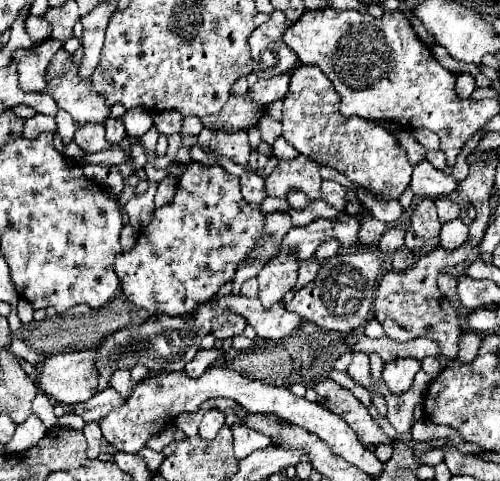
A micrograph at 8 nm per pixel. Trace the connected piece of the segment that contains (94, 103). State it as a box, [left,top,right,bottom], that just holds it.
[45,50,109,126]

